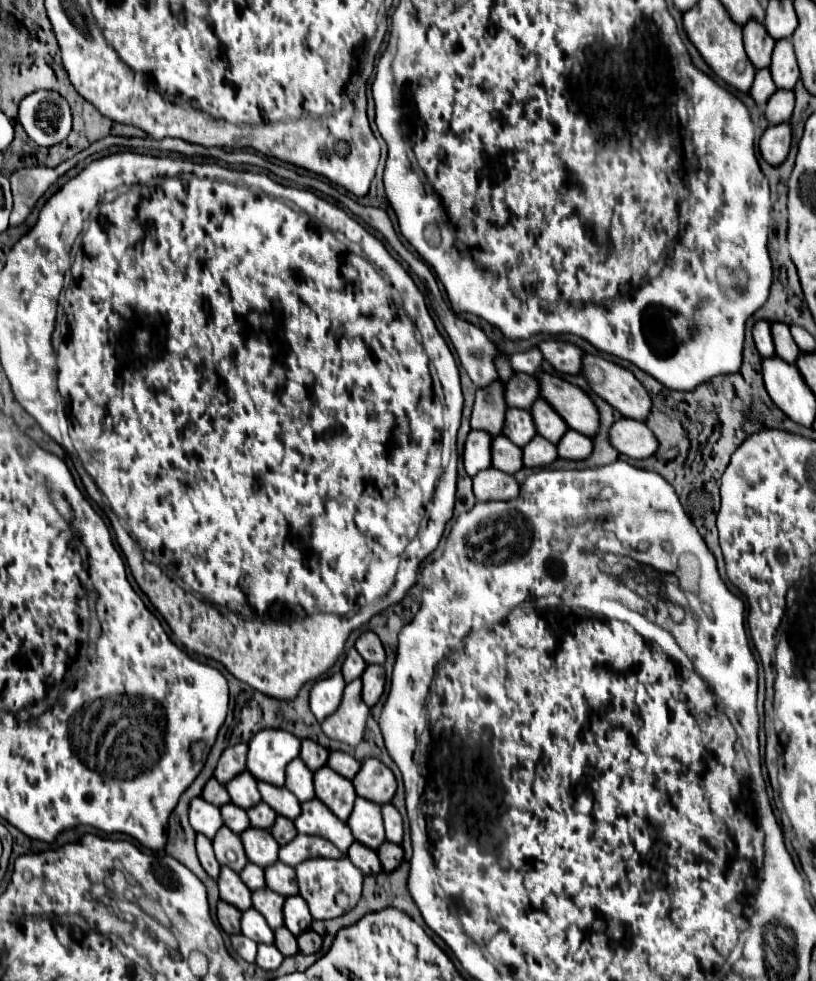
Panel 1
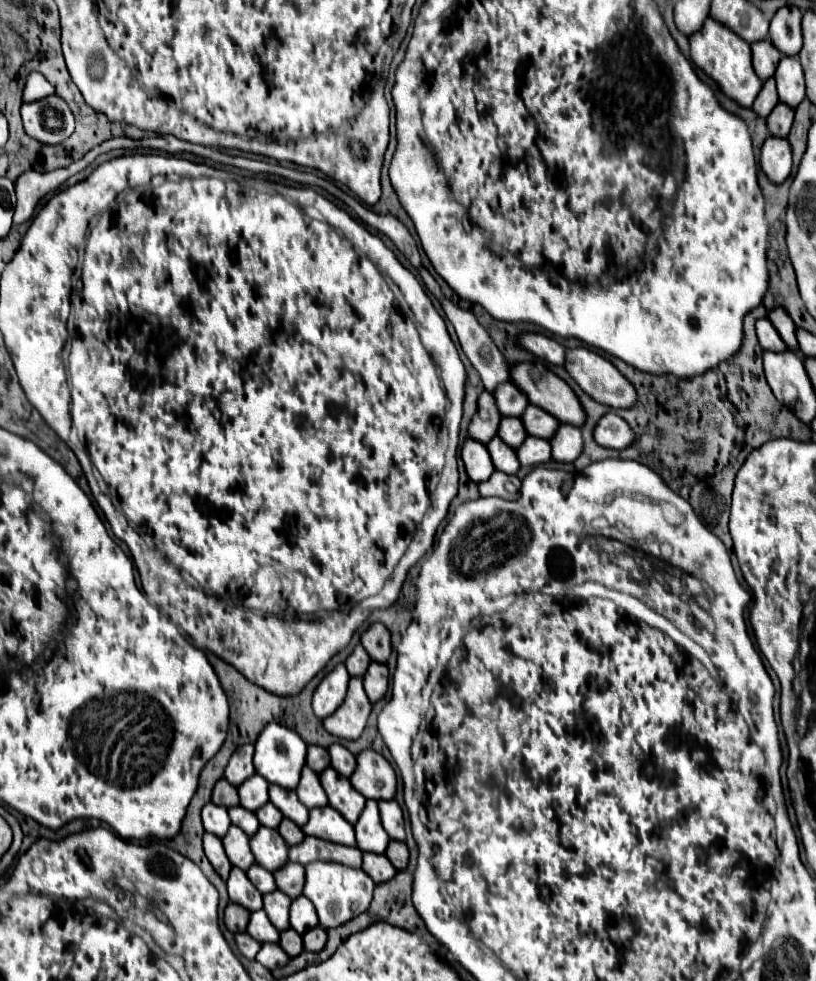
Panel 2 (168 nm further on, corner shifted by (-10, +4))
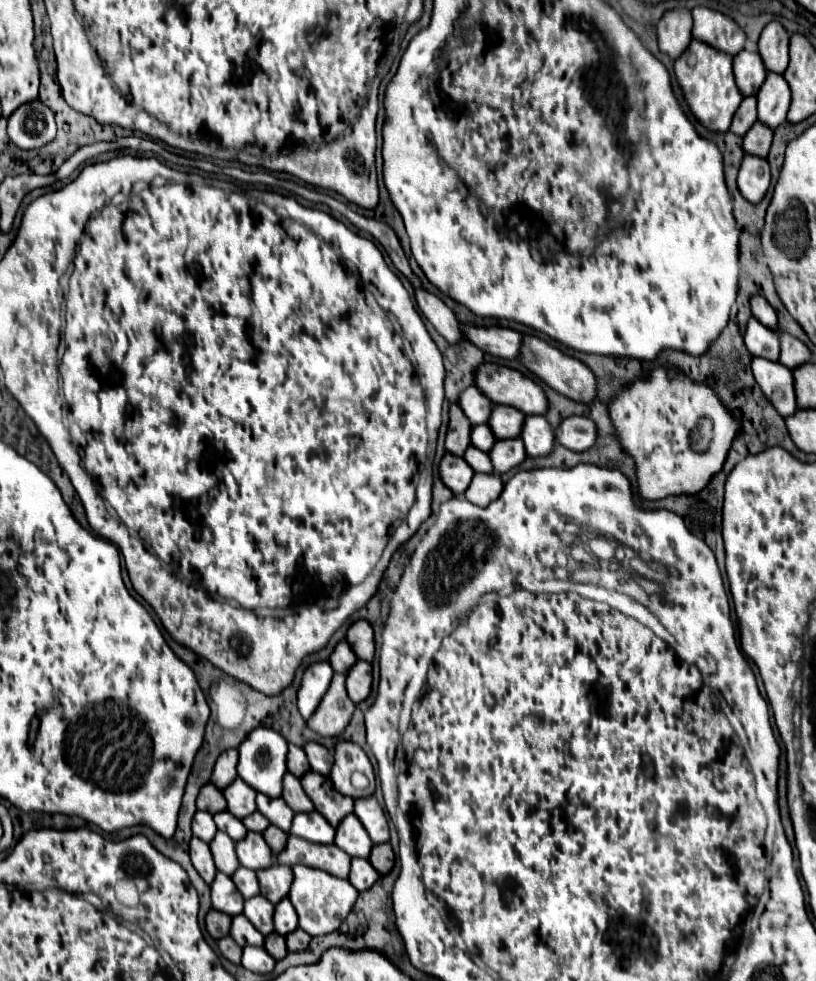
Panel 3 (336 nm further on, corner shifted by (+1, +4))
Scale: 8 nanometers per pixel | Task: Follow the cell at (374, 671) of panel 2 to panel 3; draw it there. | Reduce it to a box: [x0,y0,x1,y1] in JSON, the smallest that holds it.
[346,660,372,704]

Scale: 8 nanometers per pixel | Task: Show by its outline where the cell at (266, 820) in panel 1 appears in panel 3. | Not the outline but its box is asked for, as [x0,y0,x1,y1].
[242,812,268,834]

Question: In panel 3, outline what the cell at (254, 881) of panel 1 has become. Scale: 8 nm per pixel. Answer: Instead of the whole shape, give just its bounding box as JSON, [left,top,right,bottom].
[232,866,260,898]

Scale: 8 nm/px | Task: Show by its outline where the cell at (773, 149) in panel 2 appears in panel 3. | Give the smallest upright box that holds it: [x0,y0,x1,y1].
[738,156,770,204]

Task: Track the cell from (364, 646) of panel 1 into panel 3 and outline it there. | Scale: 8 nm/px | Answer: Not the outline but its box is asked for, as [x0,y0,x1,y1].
[346,620,374,662]

